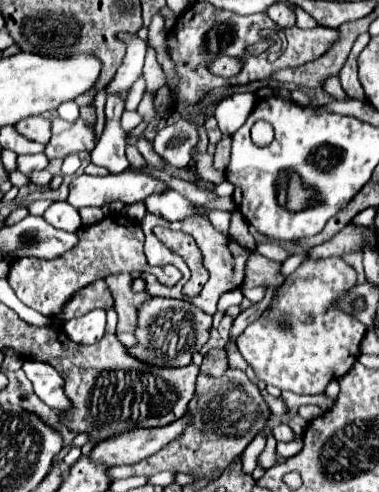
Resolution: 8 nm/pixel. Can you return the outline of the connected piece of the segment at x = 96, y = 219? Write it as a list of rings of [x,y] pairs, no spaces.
[[[84,207],[80,209],[80,217],[82,217],[82,225],[94,225],[100,223],[106,215],[100,207]]]

